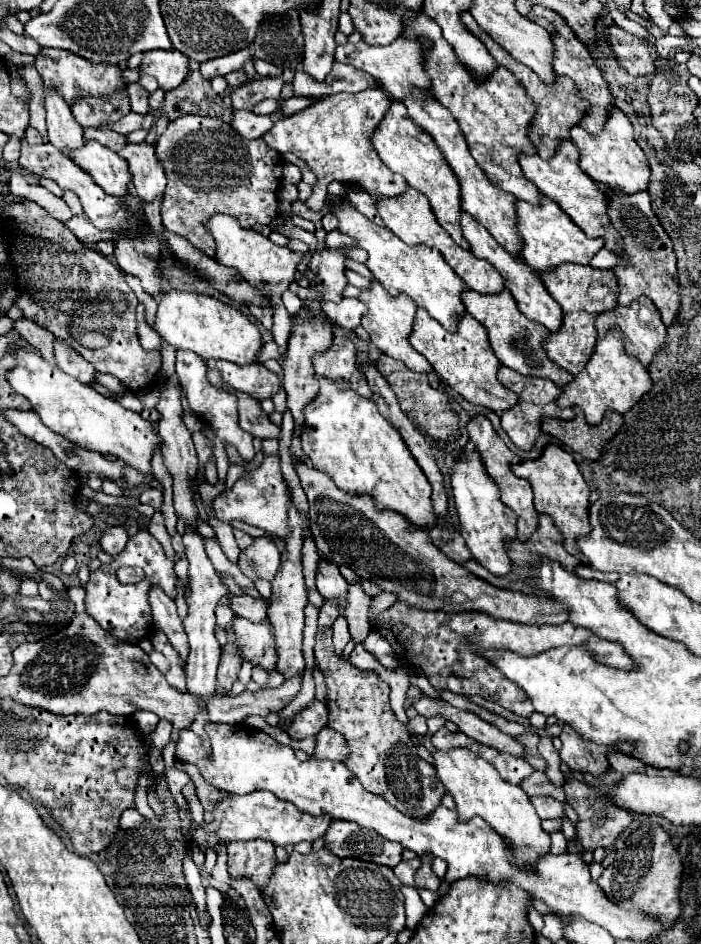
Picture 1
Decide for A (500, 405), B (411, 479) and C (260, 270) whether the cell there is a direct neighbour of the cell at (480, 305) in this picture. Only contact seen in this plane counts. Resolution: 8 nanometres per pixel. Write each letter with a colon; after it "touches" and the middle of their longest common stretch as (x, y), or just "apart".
A: touches (487, 335)
B: apart
C: apart

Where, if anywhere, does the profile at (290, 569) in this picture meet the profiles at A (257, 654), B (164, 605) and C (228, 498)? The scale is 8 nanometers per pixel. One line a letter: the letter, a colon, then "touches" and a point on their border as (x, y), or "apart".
A: touches (275, 643)
B: apart
C: touches (288, 523)

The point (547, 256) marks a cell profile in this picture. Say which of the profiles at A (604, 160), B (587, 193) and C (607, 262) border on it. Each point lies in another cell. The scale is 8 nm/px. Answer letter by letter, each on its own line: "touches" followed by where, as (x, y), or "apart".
A: apart
B: touches (572, 220)
C: touches (593, 254)

